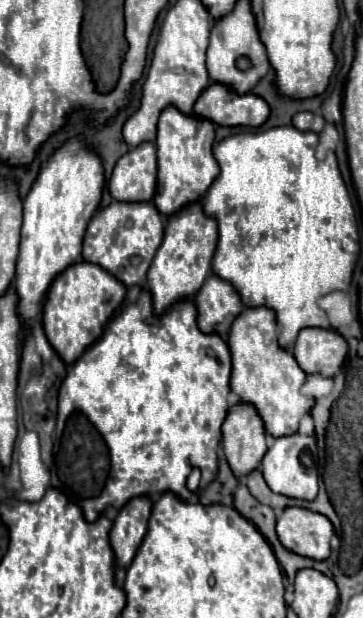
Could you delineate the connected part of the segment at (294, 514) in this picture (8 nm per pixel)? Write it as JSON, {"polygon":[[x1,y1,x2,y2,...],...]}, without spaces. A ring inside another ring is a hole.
{"polygon":[[287,507,277,519,277,535,289,551,321,561,329,557,333,525,321,513,303,507]]}

